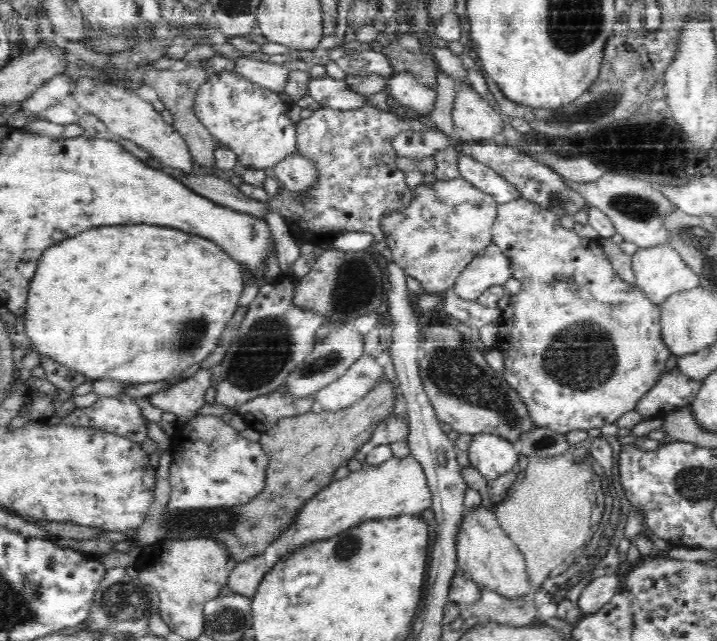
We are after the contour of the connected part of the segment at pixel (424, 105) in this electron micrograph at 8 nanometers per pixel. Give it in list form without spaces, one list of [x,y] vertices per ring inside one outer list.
[[[411,70],[394,72],[388,79],[387,92],[403,106],[414,109],[418,116],[433,108],[437,96],[435,88],[429,90]]]

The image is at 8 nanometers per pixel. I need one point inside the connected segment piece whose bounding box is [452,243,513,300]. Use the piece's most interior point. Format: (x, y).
(490, 267)

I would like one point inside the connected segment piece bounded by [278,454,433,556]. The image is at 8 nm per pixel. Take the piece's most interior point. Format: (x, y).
(399, 485)

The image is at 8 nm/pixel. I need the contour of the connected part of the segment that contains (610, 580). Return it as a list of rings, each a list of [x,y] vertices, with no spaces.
[[[617,572],[607,576],[598,576],[583,588],[579,596],[579,608],[583,614],[600,610],[600,606],[604,606],[604,603],[621,590]]]

